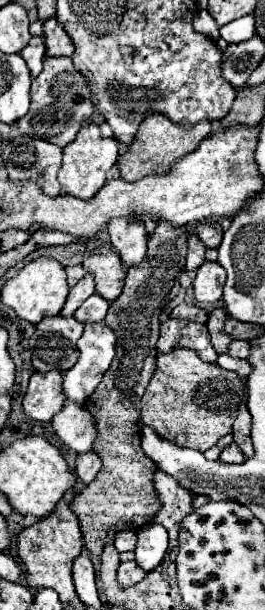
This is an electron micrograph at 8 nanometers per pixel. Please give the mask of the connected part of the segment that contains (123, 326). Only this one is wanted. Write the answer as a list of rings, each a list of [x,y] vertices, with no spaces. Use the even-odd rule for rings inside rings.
[[[164,219],[156,221],[154,233],[148,237],[146,259],[138,265],[132,265],[126,275],[122,295],[110,303],[106,313],[106,323],[114,327],[118,335],[118,351],[110,371],[102,377],[90,399],[86,399],[86,407],[96,417],[98,423],[98,439],[94,443],[94,451],[102,457],[102,469],[98,477],[86,485],[80,493],[70,501],[72,513],[80,521],[80,529],[86,541],[86,549],[100,557],[102,549],[114,543],[110,533],[120,531],[140,531],[144,525],[152,523],[154,515],[160,509],[160,501],[154,489],[154,473],[156,467],[142,455],[140,449],[140,401],[154,373],[154,355],[158,341],[158,317],[162,307],[168,305],[180,291],[180,277],[184,273],[188,251],[188,235],[186,227],[174,227]]]

